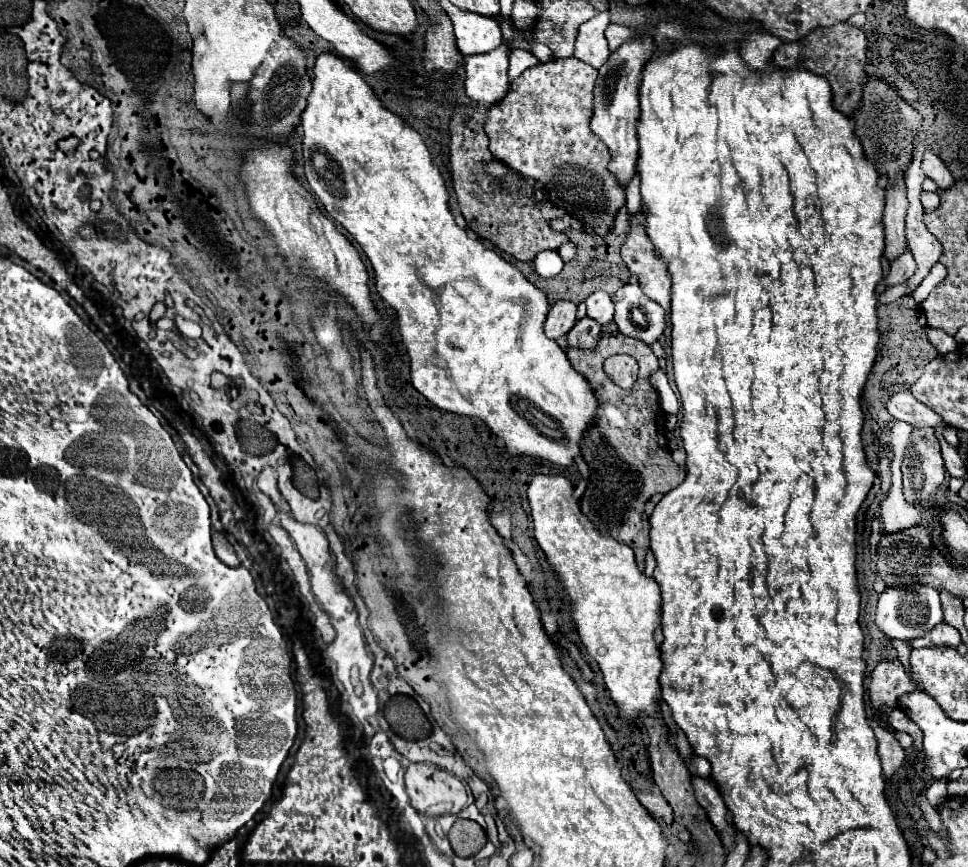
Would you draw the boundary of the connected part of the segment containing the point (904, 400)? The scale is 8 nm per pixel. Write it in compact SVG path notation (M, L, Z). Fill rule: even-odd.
M901 391L889 397L887 401L887 411L891 413L893 419L897 421L905 421L913 427L941 427L941 431L947 427L947 423L927 405L919 403L911 391Z

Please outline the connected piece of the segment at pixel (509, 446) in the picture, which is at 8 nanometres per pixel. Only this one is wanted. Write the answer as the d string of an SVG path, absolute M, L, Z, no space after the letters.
M319 55L313 73L315 73L313 91L309 95L309 105L307 105L307 109L301 117L301 125L303 125L303 131L305 131L305 137L303 137L305 177L311 183L309 187L313 189L317 199L323 203L325 211L337 223L341 223L343 229L347 229L351 233L351 237L359 243L359 247L363 249L363 253L371 261L371 267L373 267L373 273L375 273L375 289L377 289L377 293L383 301L383 307L385 307L383 311L389 313L395 319L401 343L403 343L405 353L409 357L409 371L411 371L413 387L429 403L433 403L435 407L439 407L443 411L449 411L449 413L455 413L455 415L479 417L483 421L483 425L493 435L497 435L499 439L505 441L505 449L507 449L509 455L539 457L539 459L555 463L559 467L569 467L573 463L573 459L577 455L581 455L581 441L583 441L585 433L595 425L599 399L595 397L595 393L591 393L591 385L587 383L587 379L571 367L565 351L561 351L561 347L543 333L545 315L549 311L547 295L541 289L537 289L531 281L527 281L515 265L505 261L493 249L487 249L479 239L469 239L467 231L457 227L457 223L455 223L455 219L449 211L449 195L447 195L443 177L441 177L437 165L433 165L431 155L429 155L427 147L423 145L419 133L415 129L407 127L397 115L389 113L359 73L355 73L351 67L345 65L343 59L339 59L335 55Z

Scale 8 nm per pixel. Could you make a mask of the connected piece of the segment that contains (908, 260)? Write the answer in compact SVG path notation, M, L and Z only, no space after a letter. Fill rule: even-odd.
M905 251L899 259L895 259L895 261L891 263L891 271L889 271L889 275L885 277L887 287L905 283L905 281L915 273L915 269L917 269L917 265L915 265L915 259L913 259L911 251Z

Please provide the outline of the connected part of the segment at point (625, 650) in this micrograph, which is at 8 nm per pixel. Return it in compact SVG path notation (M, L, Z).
M535 475L527 489L527 503L529 503L529 515L533 521L533 537L539 543L539 547L545 553L545 559L557 579L563 583L565 593L565 605L573 617L575 629L581 637L581 643L585 645L587 653L599 663L599 669L603 673L605 685L611 693L611 699L619 705L625 719L639 723L639 711L645 711L647 715L655 715L657 709L657 697L661 695L659 675L661 675L661 651L655 643L655 629L659 623L659 609L661 609L661 595L659 585L653 577L645 577L635 563L633 549L615 541L613 537L601 535L593 523L581 513L579 501L573 497L573 485L569 479L555 475Z

